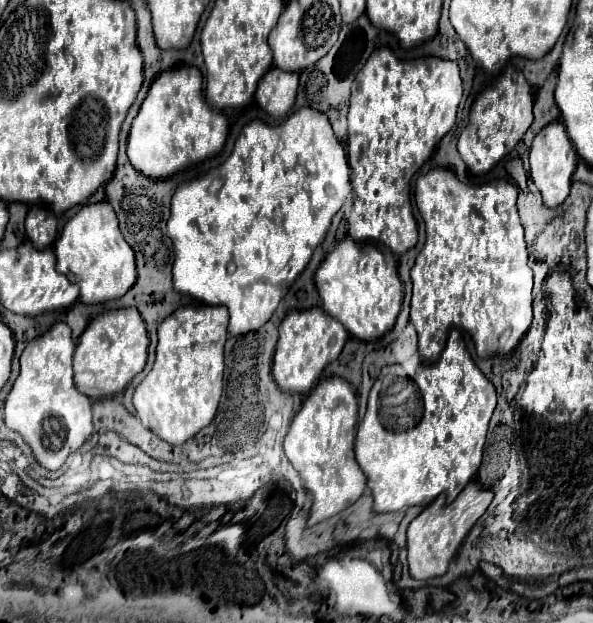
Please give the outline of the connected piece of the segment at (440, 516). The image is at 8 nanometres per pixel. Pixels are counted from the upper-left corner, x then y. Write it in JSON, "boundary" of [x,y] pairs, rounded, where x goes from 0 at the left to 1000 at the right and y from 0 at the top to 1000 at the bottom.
{"boundary":[[[796,772],[789,775],[779,791],[749,817],[739,817],[722,827],[722,814],[691,839],[688,846],[688,907],[691,907],[691,923],[705,933],[725,929],[725,926],[742,926],[752,920],[759,897],[766,894],[772,875],[793,852],[793,846],[806,836],[806,830],[823,817],[830,804],[830,788],[816,785],[809,775]]]}

